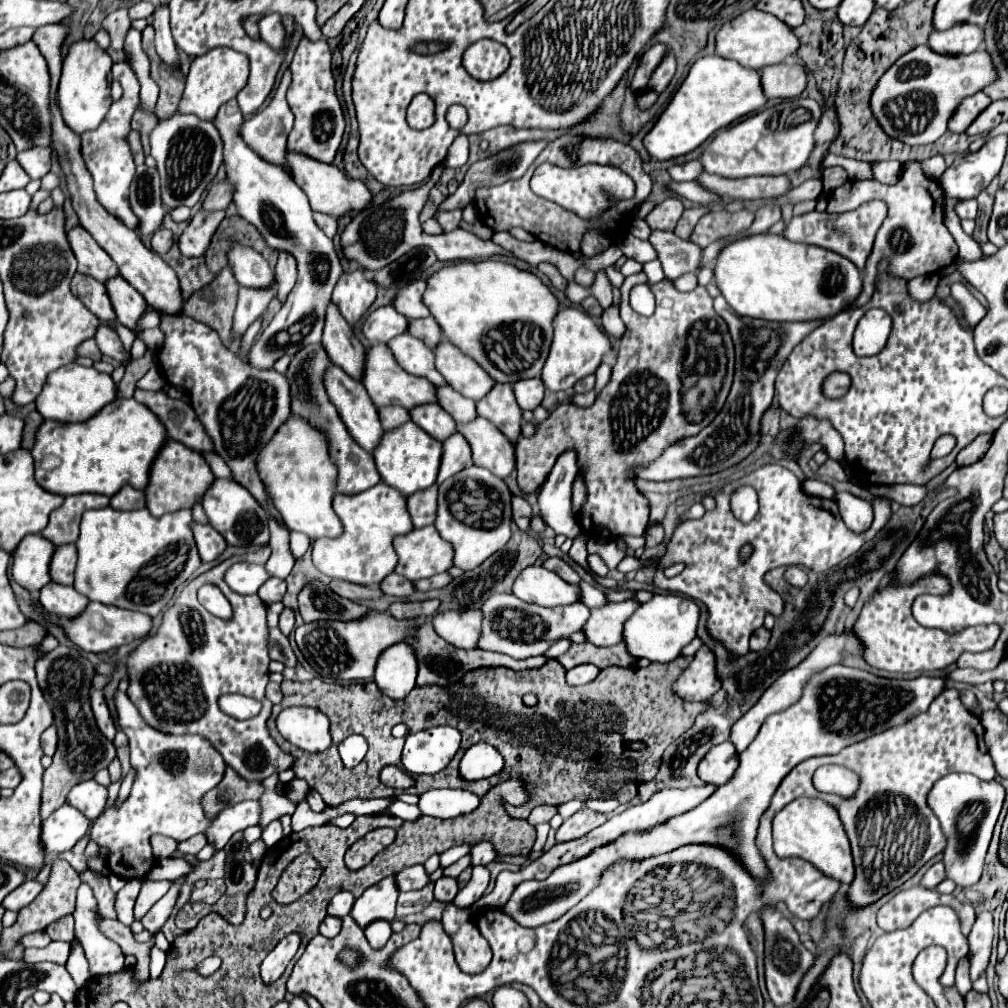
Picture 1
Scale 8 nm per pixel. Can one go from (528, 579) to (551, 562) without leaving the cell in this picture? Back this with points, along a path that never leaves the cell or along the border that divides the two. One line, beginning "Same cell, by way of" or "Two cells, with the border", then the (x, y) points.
Two cells, with the border (542, 565), (546, 569), (549, 569), (550, 571), (554, 571), (554, 573), (557, 573), (564, 581), (566, 581), (566, 583), (578, 586)

